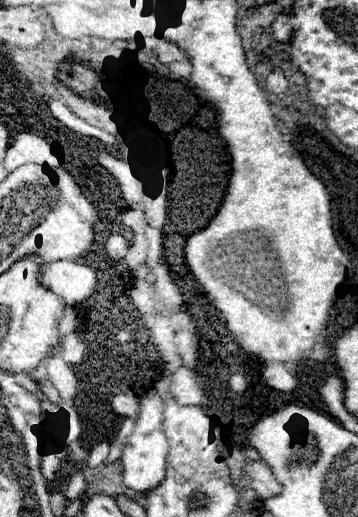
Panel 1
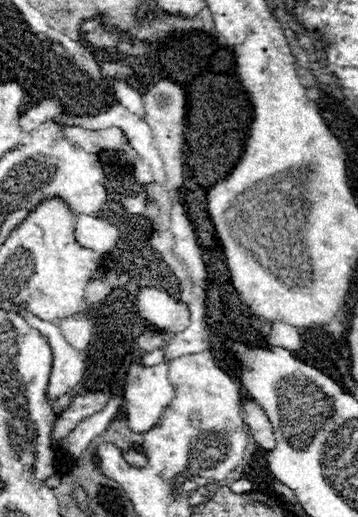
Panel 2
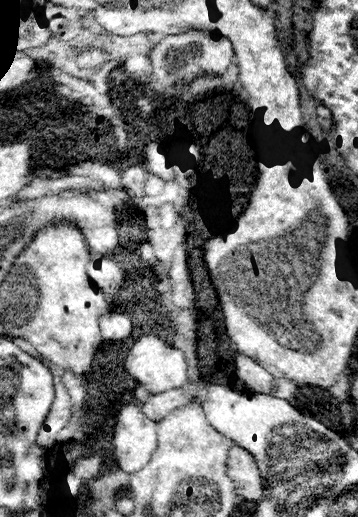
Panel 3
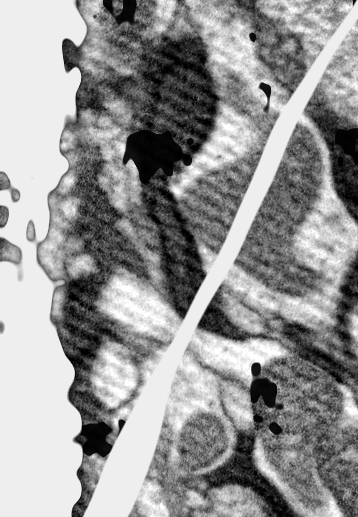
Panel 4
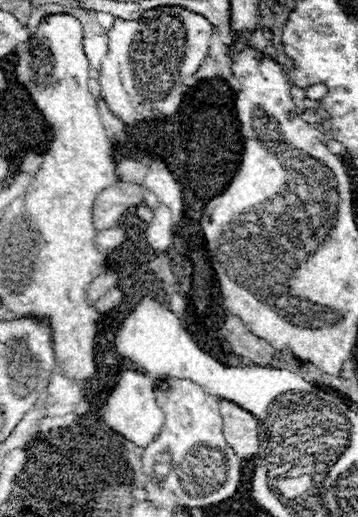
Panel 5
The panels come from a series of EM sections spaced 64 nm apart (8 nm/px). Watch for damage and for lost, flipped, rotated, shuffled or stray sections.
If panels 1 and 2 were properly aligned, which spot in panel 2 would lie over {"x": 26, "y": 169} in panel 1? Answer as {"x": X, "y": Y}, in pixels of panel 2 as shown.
{"x": 43, "y": 127}

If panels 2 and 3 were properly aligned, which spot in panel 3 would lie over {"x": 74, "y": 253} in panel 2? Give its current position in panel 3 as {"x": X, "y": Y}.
{"x": 79, "y": 295}

